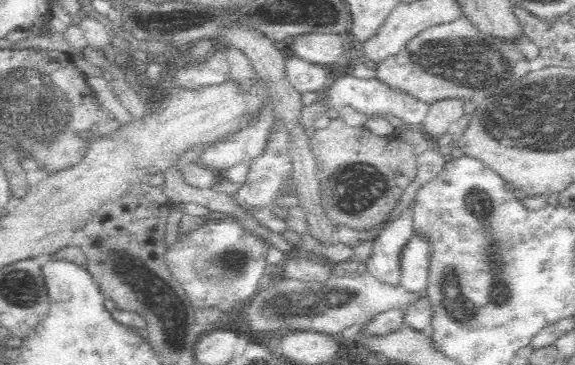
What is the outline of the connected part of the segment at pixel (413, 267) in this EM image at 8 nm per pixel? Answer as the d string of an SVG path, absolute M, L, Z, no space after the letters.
M413 236L401 252L401 286L411 294L425 294L429 284L429 244Z

